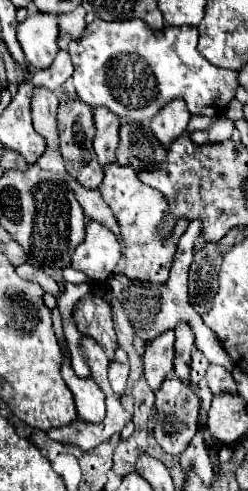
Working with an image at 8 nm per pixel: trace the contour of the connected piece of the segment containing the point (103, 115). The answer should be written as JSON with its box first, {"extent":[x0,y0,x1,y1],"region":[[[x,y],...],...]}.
{"extent":[94,107,120,165],"region":[[[94,107],[94,125],[96,125],[96,137],[94,137],[94,149],[100,159],[100,165],[114,163],[116,161],[116,147],[118,147],[118,129],[120,119],[112,115],[112,111],[104,107]]]}

